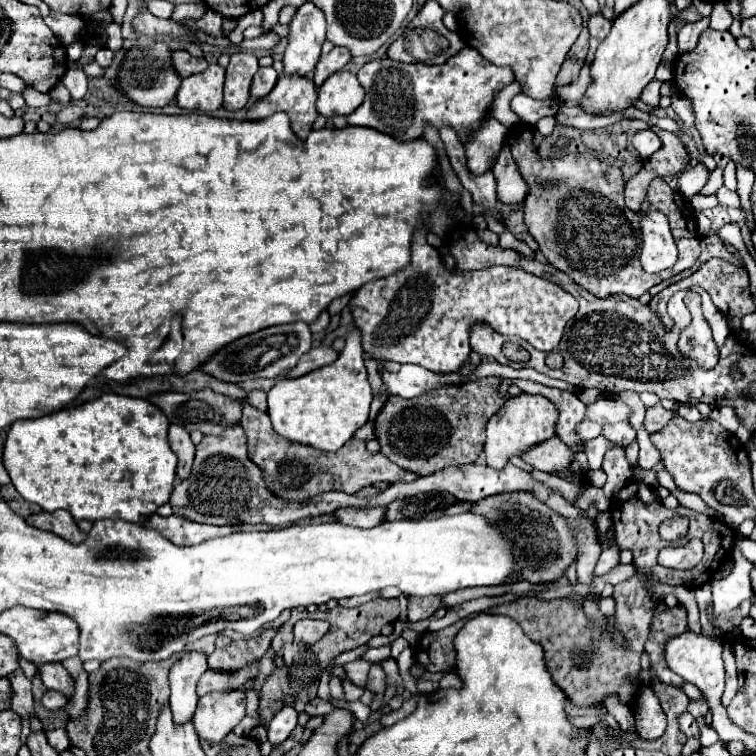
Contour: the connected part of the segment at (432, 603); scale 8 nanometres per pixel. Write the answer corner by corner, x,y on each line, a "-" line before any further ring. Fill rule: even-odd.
411,597
409,605
407,605
407,619
409,621
421,621
431,617
437,609
443,609
443,601
441,597
425,597
425,599
417,599

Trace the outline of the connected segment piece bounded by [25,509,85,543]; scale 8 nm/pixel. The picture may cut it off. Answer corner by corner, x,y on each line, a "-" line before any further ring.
53,511
53,513
35,513
31,517
25,519
29,525
37,527
37,529
43,529
43,531
51,531
71,543
81,543
81,539
85,539
85,533
79,531
77,523
73,521
73,517
69,515
69,511

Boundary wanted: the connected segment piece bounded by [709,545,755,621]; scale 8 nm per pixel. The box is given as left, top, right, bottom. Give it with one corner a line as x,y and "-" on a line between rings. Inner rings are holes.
738,545
733,547
733,559
735,559
735,567
731,569
731,573
723,579
713,579
709,581
711,585
711,593
713,593
713,615
711,621
715,621
715,617
719,613
727,613
731,611
731,601
745,601
753,597
753,589
749,583
749,571
755,567
753,563
749,563
741,553
739,553

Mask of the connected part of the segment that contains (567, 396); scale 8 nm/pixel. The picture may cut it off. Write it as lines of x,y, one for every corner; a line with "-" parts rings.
513,381
513,383
517,387
521,387
525,393
533,393
533,395
539,393
543,397
549,397
557,405
557,409
559,409
557,435
561,439
565,439
565,443
569,443
569,447
579,451
579,441
581,439
577,439
575,425
585,419
585,405
577,399
577,395
569,393
569,391
545,387
545,385
539,385
539,383
531,383
531,381

